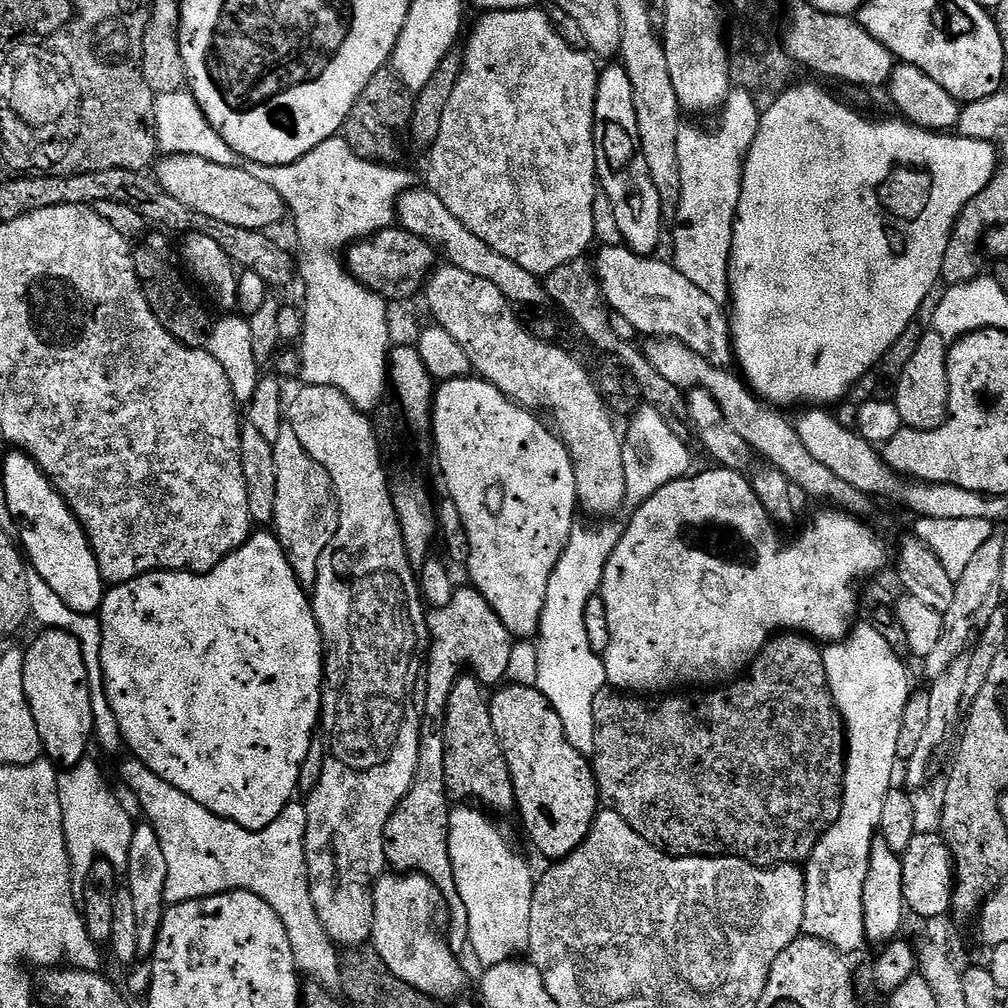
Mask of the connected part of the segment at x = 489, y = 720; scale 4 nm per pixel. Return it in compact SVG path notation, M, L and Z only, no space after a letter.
M468 672L463 673L451 688L443 723L446 786L451 797L476 796L489 809L512 810L516 802L513 778L494 730L491 703L484 692L482 683Z

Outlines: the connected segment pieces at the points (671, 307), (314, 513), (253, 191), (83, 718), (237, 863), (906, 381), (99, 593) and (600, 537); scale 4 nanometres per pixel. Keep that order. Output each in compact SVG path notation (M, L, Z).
M627 246L602 249L594 259L594 271L600 281L600 293L605 304L634 331L641 332L644 338L676 339L716 365L731 365L734 345L725 309L714 302L710 294L702 294L702 290L698 290L686 274L679 272L675 264L667 259L652 258L648 254L637 254Z
M281 423L278 438L272 442L272 453L274 454L274 470L276 471L274 514L272 515L274 535L284 547L284 553L287 554L290 566L300 580L300 585L306 590L312 590L316 586L318 562L322 558L326 546L336 535L336 526L340 523L340 506L336 503L335 492L332 491L330 474L326 474L326 470L320 468L318 462L314 462L314 458L310 458L310 454L306 454L306 446L302 446L298 434L294 434L292 424Z
M165 155L154 164L155 183L192 211L230 226L268 230L271 224L286 216L284 199L266 182L256 177L255 171L230 164L215 164L197 156Z
M57 628L43 629L41 633L31 642L30 646L25 647L23 666L24 666L24 689L26 690L26 698L30 702L30 710L34 714L34 723L38 725L38 734L40 741L44 747L43 755L51 760L53 764L61 769L67 770L79 761L85 759L89 755L88 743L91 745L94 740L94 710L92 709L92 686L93 681L88 680L90 669L88 663L85 662L84 647L76 636L66 631L60 631Z
M128 758L120 768L120 776L128 783L130 791L136 795L138 803L144 807L147 823L154 826L158 834L158 842L162 842L162 854L166 854L166 890L164 903L171 906L187 900L201 900L204 896L217 896L223 892L249 892L282 918L282 926L286 926L286 938L290 938L290 950L294 950L294 962L297 973L311 978L315 983L329 989L340 988L340 958L337 945L326 934L322 922L318 918L318 910L314 906L312 887L308 881L308 863L304 839L306 838L306 807L303 803L293 802L285 806L282 814L270 826L257 832L238 826L234 821L222 818L206 806L194 802L182 790L170 786L158 774L154 774L140 760Z
M935 330L925 331L921 335L918 350L914 350L914 358L910 358L910 362L904 367L895 384L894 403L903 427L929 432L940 427L948 419L950 415L948 348L946 341Z
M12 450L5 458L2 486L6 490L6 502L15 527L20 527L19 543L31 571L42 574L46 586L50 586L50 590L70 606L70 610L83 616L99 613L106 581L100 573L88 535L72 507L52 487L52 481L36 461L23 450Z
M573 527L548 583L544 599L544 614L540 617L538 641L540 649L534 652L538 662L535 687L540 689L550 706L562 718L568 741L584 756L594 754L594 700L608 684L601 653L590 646L586 634L586 602L600 591L604 567L612 553L612 544L604 532L596 528Z

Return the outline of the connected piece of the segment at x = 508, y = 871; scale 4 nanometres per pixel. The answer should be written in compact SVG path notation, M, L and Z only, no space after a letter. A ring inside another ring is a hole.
M453 807L448 813L448 849L450 850L450 866L454 870L454 882L458 886L458 894L466 906L466 914L470 918L468 942L471 951L476 951L478 959L484 963L485 969L501 964L506 960L519 957L530 942L530 906L532 905L533 877L520 876L524 864L516 857L508 840L496 829L496 824L487 816L487 811L476 808Z

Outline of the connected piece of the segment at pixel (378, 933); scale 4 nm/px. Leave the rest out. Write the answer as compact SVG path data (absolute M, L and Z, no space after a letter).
M392 870L381 875L372 885L374 922L370 944L390 971L411 988L437 997L456 998L464 988L464 972L456 961L459 960L457 953L453 952L441 933L440 936L436 933L436 928L432 925L432 915L436 912L436 904L438 905L437 896L436 888L418 872L401 874Z

